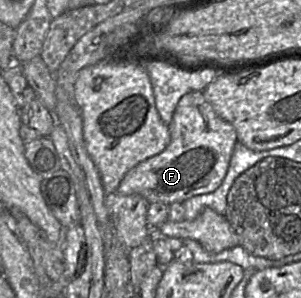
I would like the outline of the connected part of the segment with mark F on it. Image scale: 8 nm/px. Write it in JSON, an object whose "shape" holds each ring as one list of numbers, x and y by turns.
{"shape":[[192,91,181,97,168,125,170,141,158,155,148,158,128,171,116,193,140,195,150,203,184,203,187,199,216,190,229,166,235,144,235,128,220,118,205,100,203,91]]}

